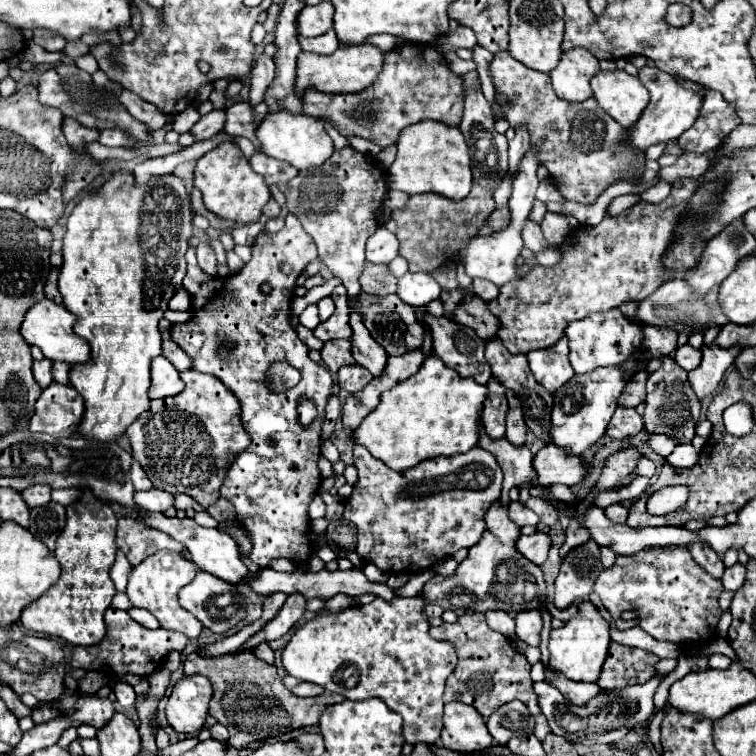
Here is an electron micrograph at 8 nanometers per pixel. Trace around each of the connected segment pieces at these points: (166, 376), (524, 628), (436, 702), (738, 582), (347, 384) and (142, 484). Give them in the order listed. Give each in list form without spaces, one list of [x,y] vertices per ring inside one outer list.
[[[155,357],[151,363],[151,387],[149,387],[149,397],[159,399],[159,397],[171,397],[183,391],[183,381],[179,379],[179,371],[165,359],[165,357]]]
[[[531,609],[531,611],[521,611],[515,617],[517,623],[517,637],[525,641],[531,647],[537,647],[541,643],[541,629],[543,629],[543,611],[541,609]]]
[[[407,597],[395,599],[393,603],[375,599],[369,605],[355,605],[337,613],[323,611],[293,633],[283,649],[283,667],[291,677],[317,683],[351,701],[365,701],[371,697],[383,699],[391,711],[403,717],[403,737],[407,743],[437,743],[443,729],[443,687],[455,669],[457,655],[449,643],[429,635],[429,623],[421,615],[423,607],[425,603],[421,597]]]
[[[739,563],[725,569],[725,573],[721,577],[721,583],[723,583],[725,591],[731,591],[731,593],[735,593],[743,585],[743,581],[745,581],[745,567],[739,565]]]
[[[357,363],[351,365],[351,367],[341,367],[337,371],[337,383],[347,389],[349,393],[357,393],[361,391],[369,381],[373,379],[373,375],[365,369],[365,367],[359,367]]]
[[[133,463],[133,467],[131,467],[131,481],[137,491],[149,491],[153,487],[151,481],[147,479],[147,475],[143,473],[143,469],[139,467],[139,463]]]

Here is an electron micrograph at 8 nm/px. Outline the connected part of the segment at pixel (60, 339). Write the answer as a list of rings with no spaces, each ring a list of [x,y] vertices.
[[[43,299],[27,311],[25,321],[21,323],[21,337],[29,345],[39,347],[47,359],[55,359],[55,361],[59,359],[59,361],[65,361],[69,365],[85,363],[89,359],[89,345],[85,343],[83,337],[75,335],[75,331],[73,331],[71,311],[67,311],[63,305],[59,305],[51,299]]]

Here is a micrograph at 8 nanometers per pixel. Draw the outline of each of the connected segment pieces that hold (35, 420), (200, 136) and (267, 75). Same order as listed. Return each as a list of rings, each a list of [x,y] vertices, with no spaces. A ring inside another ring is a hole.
[[[51,383],[35,403],[29,429],[43,431],[55,439],[73,437],[83,417],[83,397],[69,385]]]
[[[211,111],[207,115],[203,115],[193,127],[191,127],[191,135],[197,139],[197,141],[205,141],[205,139],[211,139],[213,135],[217,135],[221,129],[223,129],[223,123],[225,123],[225,113],[223,111]]]
[[[261,53],[251,69],[251,89],[249,89],[249,101],[247,101],[251,107],[255,107],[265,99],[265,91],[271,85],[273,77],[275,77],[273,57],[267,57]]]

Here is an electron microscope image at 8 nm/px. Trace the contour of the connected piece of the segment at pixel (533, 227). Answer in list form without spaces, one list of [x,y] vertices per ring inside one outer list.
[[[525,221],[525,227],[523,227],[523,241],[525,241],[525,247],[531,249],[533,253],[539,253],[539,251],[545,251],[545,249],[559,249],[557,245],[549,245],[547,239],[543,237],[541,233],[541,227],[537,223],[531,223],[531,221]]]

